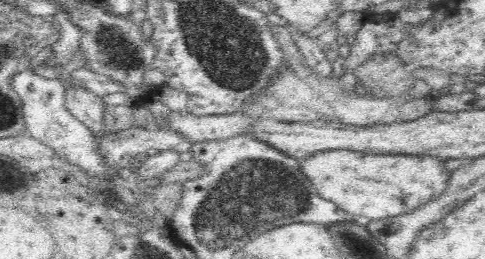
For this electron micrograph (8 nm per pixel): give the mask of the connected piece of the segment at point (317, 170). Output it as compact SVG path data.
M324 151L302 161L302 169L318 195L352 215L364 215L363 221L402 215L438 197L448 188L453 165L428 154L364 155L354 151Z

